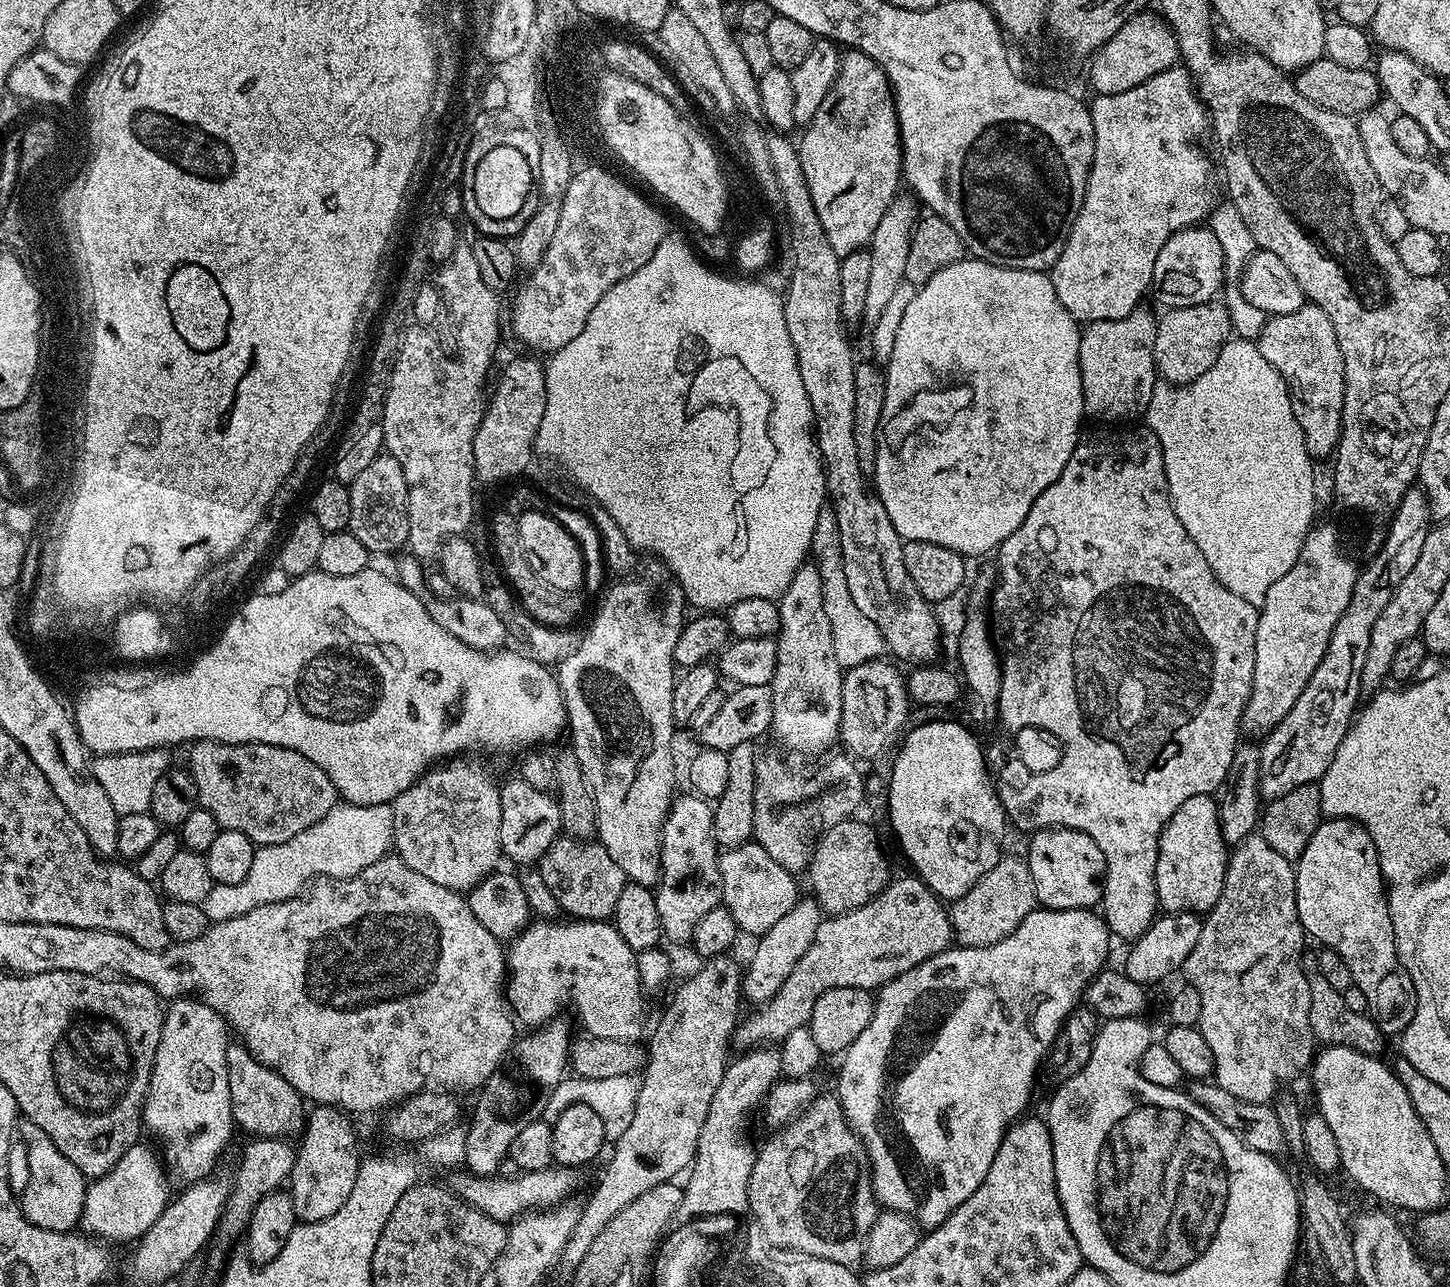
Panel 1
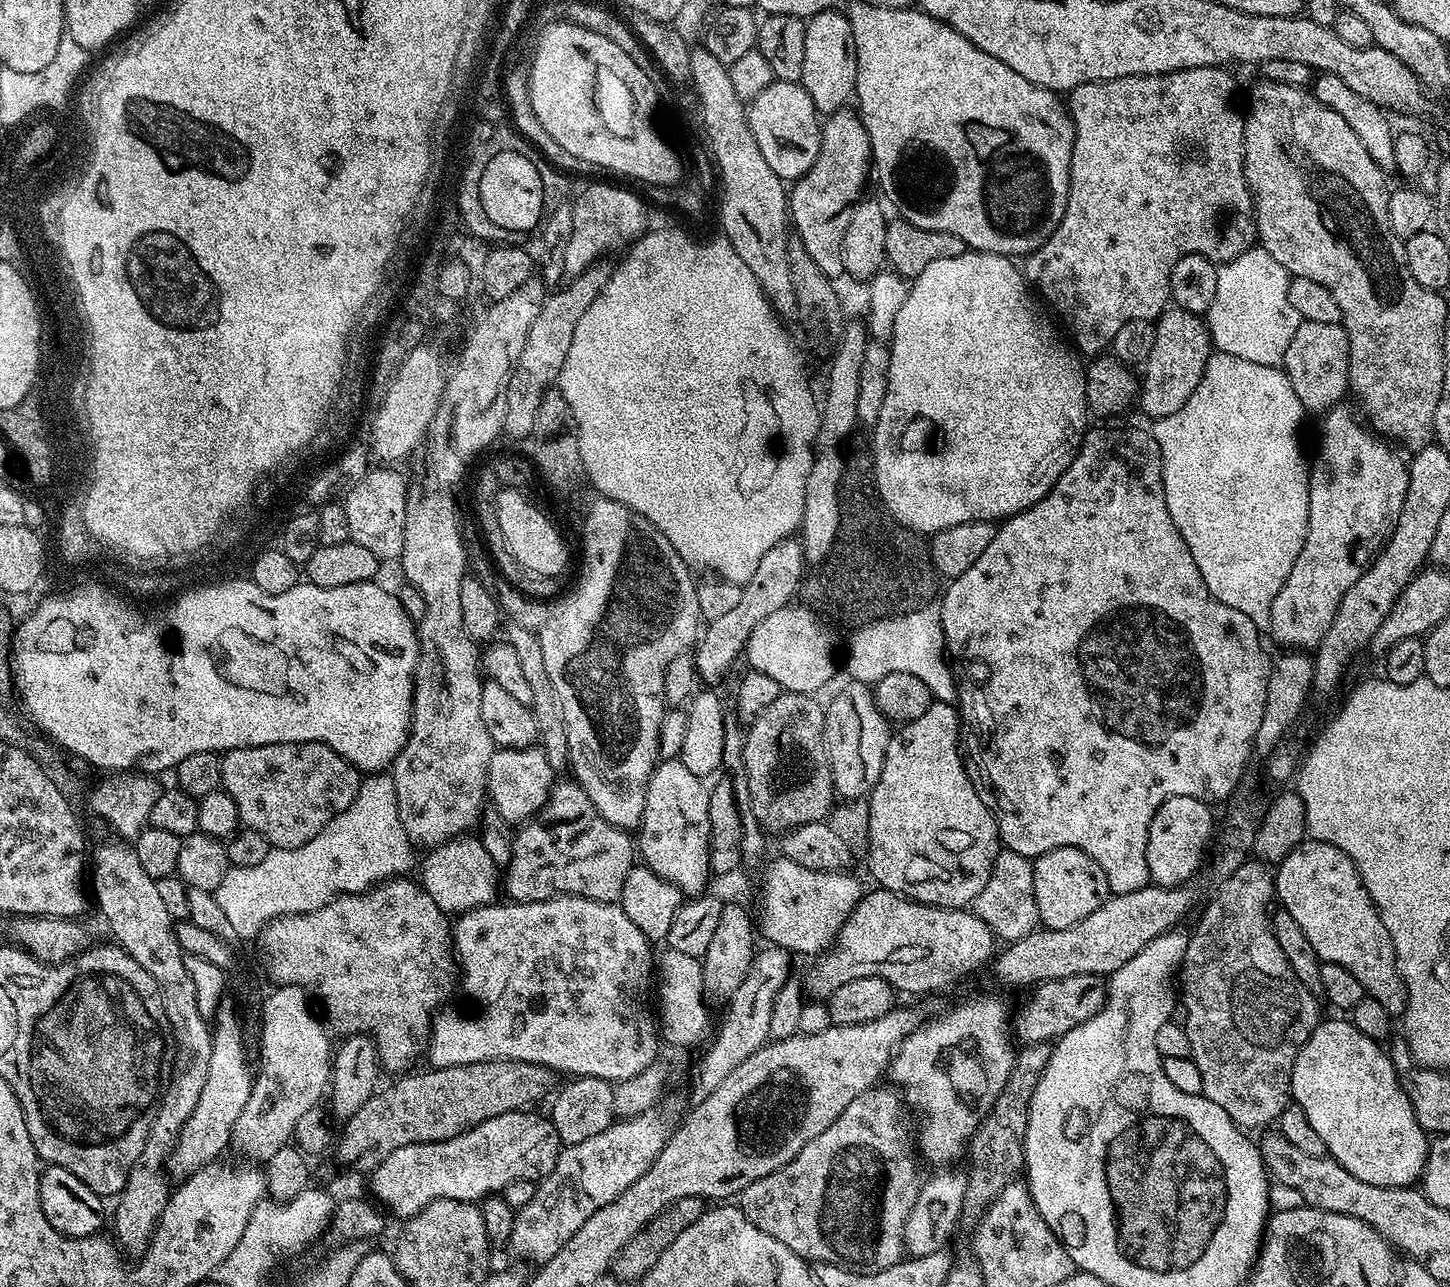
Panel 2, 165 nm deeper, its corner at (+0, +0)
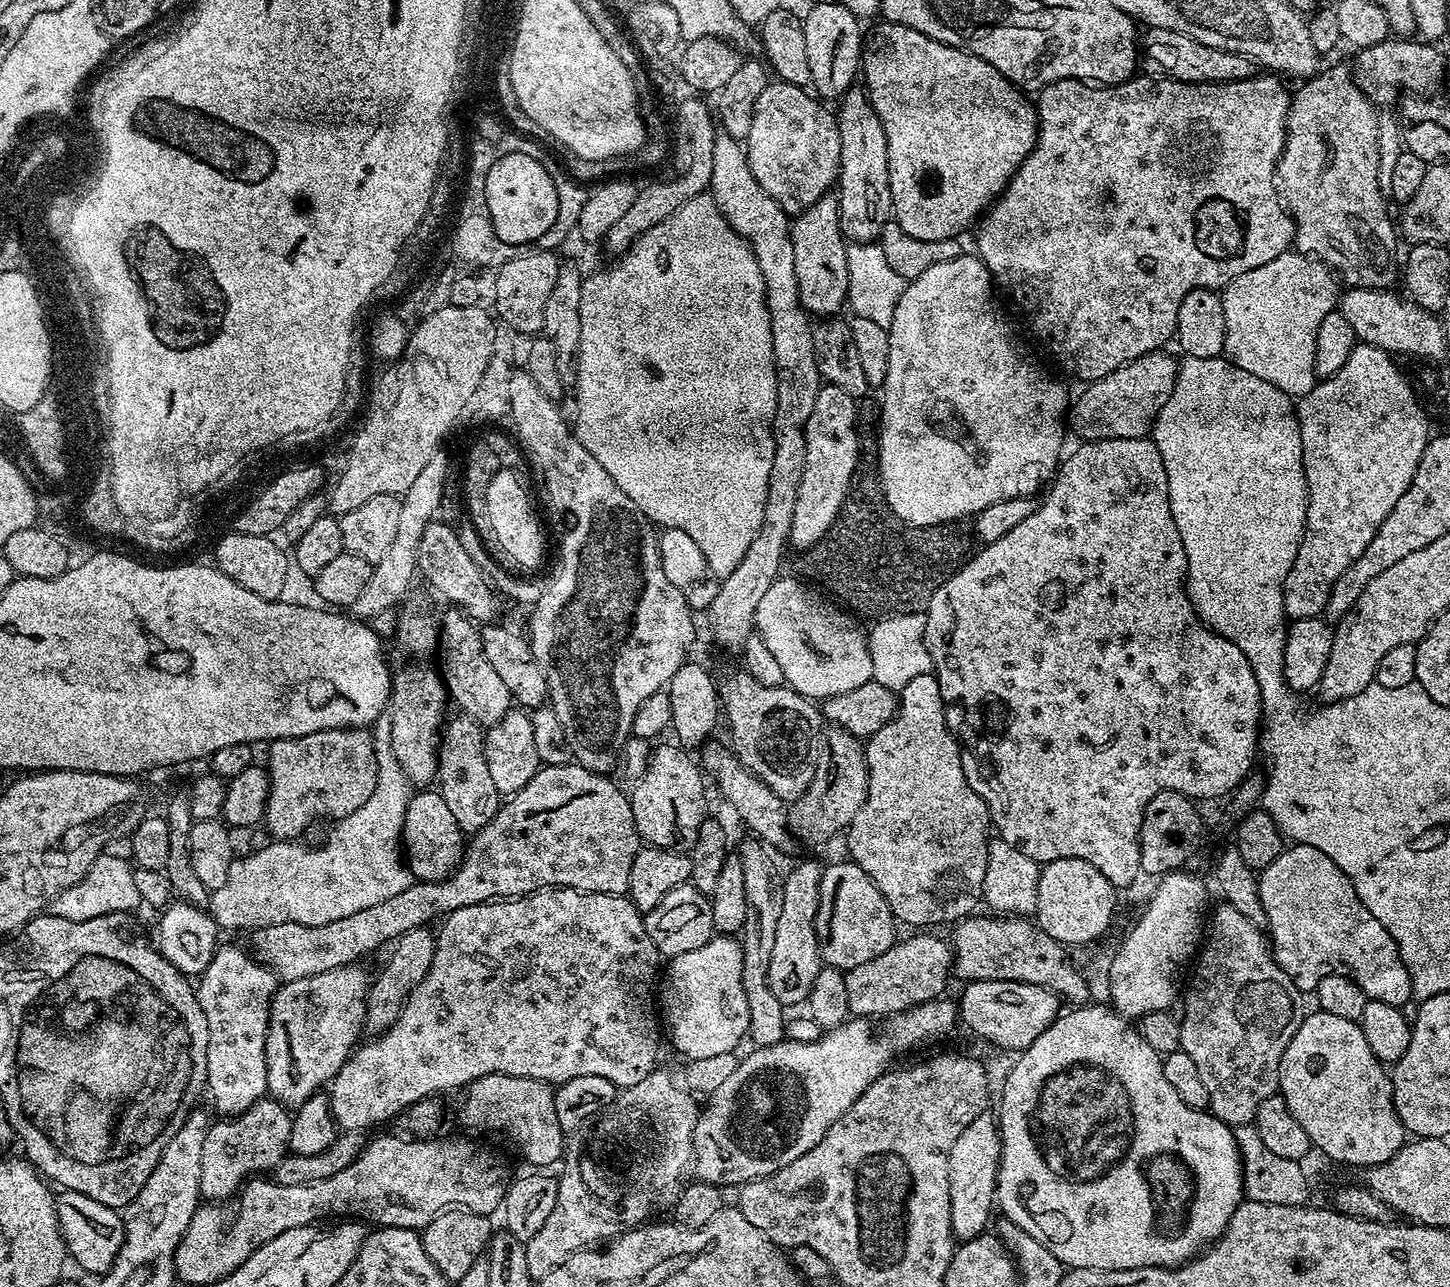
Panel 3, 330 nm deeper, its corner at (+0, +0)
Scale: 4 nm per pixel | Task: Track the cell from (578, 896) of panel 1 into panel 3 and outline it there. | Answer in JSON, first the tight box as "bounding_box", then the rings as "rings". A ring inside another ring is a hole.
{"bounding_box":[251,762,642,982],"rings":[[[575,762],[563,764],[562,766],[545,764],[537,770],[534,778],[530,778],[530,782],[526,782],[526,786],[522,786],[522,790],[518,790],[512,797],[505,799],[501,803],[498,814],[494,814],[492,821],[481,832],[475,833],[467,841],[464,856],[460,859],[460,865],[444,880],[439,880],[438,882],[426,882],[425,880],[413,882],[406,890],[402,890],[402,894],[394,894],[394,898],[386,898],[386,902],[378,902],[378,906],[369,906],[366,910],[358,910],[358,914],[350,914],[350,918],[338,918],[338,922],[326,922],[326,926],[302,926],[298,922],[282,922],[281,924],[271,924],[265,928],[255,929],[251,933],[251,955],[259,964],[269,968],[276,975],[277,981],[287,982],[298,978],[310,978],[314,974],[326,974],[326,970],[334,970],[347,964],[355,964],[361,959],[359,956],[364,956],[367,952],[372,952],[375,948],[382,947],[384,943],[387,945],[389,942],[394,942],[402,934],[406,934],[410,930],[429,927],[433,923],[431,920],[437,919],[436,921],[439,921],[445,914],[454,910],[462,910],[466,906],[487,904],[501,898],[529,896],[531,892],[538,892],[546,888],[573,888],[579,892],[597,892],[598,894],[623,896],[630,886],[630,866],[634,866],[634,858],[640,853],[642,841],[634,822],[634,810],[632,809],[629,793],[627,791],[623,792],[614,781],[608,779],[612,778],[598,772],[592,772],[590,769],[584,768]]]}

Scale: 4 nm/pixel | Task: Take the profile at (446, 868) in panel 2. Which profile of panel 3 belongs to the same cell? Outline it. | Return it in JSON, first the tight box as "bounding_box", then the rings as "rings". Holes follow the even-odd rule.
{"bounding_box":[402,790,466,881],"rings":[[[420,790],[408,797],[402,855],[407,863],[408,871],[417,881],[444,880],[460,865],[465,847],[466,834],[460,829],[458,822],[454,822],[454,814],[446,807],[446,798],[442,798],[439,791]]]}

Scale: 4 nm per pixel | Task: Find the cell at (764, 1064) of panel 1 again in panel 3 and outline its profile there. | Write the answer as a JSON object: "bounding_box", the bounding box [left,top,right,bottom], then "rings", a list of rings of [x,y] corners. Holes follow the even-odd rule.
{"bounding_box":[770,860,824,1006],"rings":[[[804,860],[787,869],[786,890],[782,900],[782,915],[778,918],[778,935],[774,938],[773,957],[770,958],[770,990],[778,997],[778,1002],[785,1006],[803,1005],[810,994],[810,986],[814,986],[814,978],[818,978],[822,967],[820,958],[820,939],[816,937],[816,919],[820,905],[820,883],[824,877],[824,868],[816,860]]]}

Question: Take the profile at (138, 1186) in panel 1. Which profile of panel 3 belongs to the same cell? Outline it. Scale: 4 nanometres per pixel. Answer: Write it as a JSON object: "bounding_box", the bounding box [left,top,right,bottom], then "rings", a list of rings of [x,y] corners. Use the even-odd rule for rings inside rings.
{"bounding_box":[196,944,278,1118],"rings":[[[236,944],[217,947],[210,966],[198,978],[196,997],[200,999],[202,1014],[206,1014],[208,1027],[208,1049],[206,1050],[206,1070],[208,1082],[207,1095],[212,1095],[219,1115],[231,1118],[253,1108],[259,1100],[265,1099],[268,1092],[266,1078],[266,1030],[268,1029],[268,1011],[276,996],[278,981],[276,975],[254,959],[247,951],[244,952]]]}

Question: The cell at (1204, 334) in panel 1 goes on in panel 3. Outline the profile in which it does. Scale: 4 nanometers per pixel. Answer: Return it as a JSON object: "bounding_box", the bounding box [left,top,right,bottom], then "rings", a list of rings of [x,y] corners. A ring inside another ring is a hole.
{"bounding_box":[1071,350,1177,441],"rings":[[[1161,350],[1131,360],[1118,370],[1091,381],[1085,387],[1088,389],[1077,400],[1075,397],[1071,405],[1071,431],[1073,428],[1081,441],[1147,437],[1152,423],[1166,402],[1170,402],[1170,394],[1174,394],[1177,367],[1177,357],[1172,357],[1168,350]]]}

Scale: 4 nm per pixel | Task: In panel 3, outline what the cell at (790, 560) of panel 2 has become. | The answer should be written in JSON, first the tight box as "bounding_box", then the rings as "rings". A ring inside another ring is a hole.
{"bounding_box":[788,384,861,549],"rings":[[[824,384],[814,402],[810,422],[806,422],[806,470],[802,474],[802,486],[798,486],[798,502],[788,539],[793,549],[813,548],[830,530],[830,526],[838,518],[842,502],[848,496],[852,478],[861,463],[860,444],[856,441],[856,404],[853,396],[846,394],[846,390],[838,390],[838,386],[833,384]]]}

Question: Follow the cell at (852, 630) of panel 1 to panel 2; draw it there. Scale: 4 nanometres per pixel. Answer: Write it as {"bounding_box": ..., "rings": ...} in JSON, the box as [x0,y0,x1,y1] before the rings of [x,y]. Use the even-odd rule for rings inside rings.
{"bounding_box":[848,603,958,705],"rings":[[[935,603],[914,610],[910,614],[902,614],[902,618],[897,620],[884,618],[884,624],[875,620],[866,626],[855,629],[851,636],[852,641],[848,644],[848,672],[852,675],[849,677],[855,683],[874,686],[882,678],[886,678],[886,674],[914,674],[914,678],[926,682],[926,686],[939,703],[950,705],[957,703],[956,688],[958,690],[958,680],[946,655],[944,627],[940,621],[940,609]]]}

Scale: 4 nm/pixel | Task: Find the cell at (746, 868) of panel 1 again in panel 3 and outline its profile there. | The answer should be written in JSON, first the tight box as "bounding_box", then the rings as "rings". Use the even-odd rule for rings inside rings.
{"bounding_box":[816,859,898,970],"rings":[[[843,859],[824,868],[824,877],[820,883],[816,937],[820,939],[821,961],[829,968],[847,970],[854,966],[863,966],[864,963],[870,962],[870,958],[878,958],[878,954],[886,954],[886,950],[890,950],[890,946],[897,943],[898,921],[878,886],[874,886],[874,882],[866,874],[866,870],[852,863],[851,859]]]}

